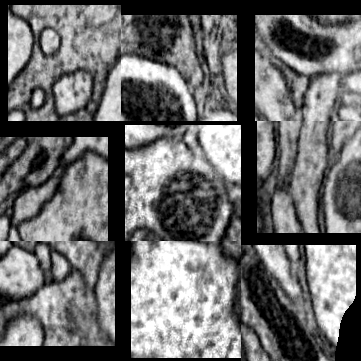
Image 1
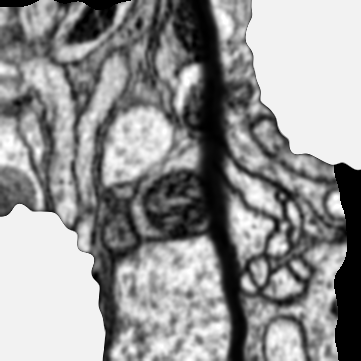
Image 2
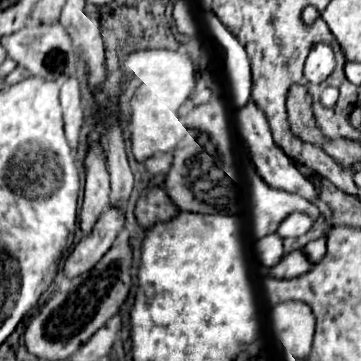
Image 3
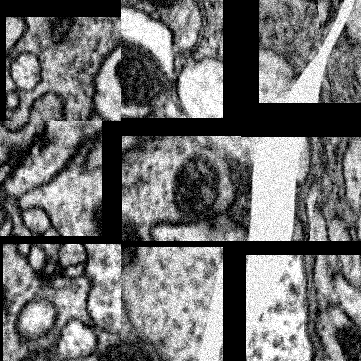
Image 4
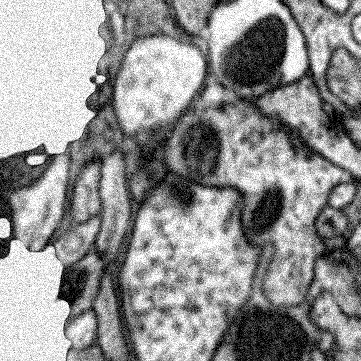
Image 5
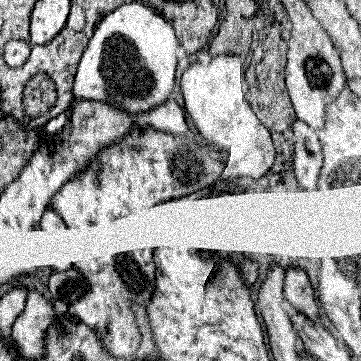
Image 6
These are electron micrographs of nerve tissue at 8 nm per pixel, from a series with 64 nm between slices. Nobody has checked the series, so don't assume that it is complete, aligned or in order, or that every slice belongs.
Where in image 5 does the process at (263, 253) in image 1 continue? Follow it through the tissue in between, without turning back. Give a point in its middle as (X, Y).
(72, 247)

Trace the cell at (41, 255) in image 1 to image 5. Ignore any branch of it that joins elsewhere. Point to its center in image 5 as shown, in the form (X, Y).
(331, 222)

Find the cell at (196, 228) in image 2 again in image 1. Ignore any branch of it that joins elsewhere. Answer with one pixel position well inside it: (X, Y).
(161, 188)

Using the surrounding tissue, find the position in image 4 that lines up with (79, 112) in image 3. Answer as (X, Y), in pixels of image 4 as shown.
(354, 161)

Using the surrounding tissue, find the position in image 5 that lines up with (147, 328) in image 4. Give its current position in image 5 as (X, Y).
(242, 297)

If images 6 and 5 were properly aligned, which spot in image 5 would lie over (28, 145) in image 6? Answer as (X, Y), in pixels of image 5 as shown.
(354, 125)

